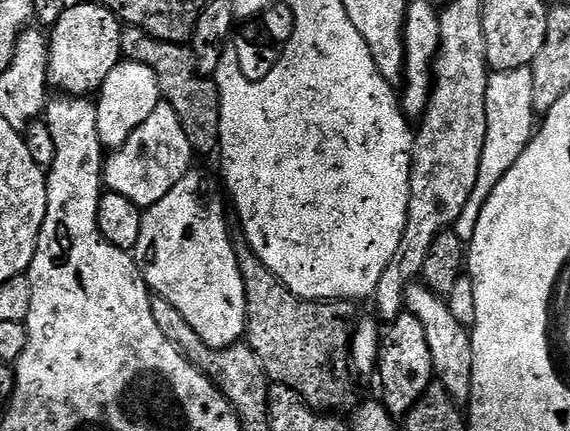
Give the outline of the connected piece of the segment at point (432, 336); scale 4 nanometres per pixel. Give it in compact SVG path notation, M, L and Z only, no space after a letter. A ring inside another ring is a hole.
M420 281L411 283L406 289L404 310L418 317L422 329L426 329L426 345L430 345L433 376L457 404L467 404L472 395L472 336L469 328L461 325L454 313L450 313L447 302L441 296L435 295Z

